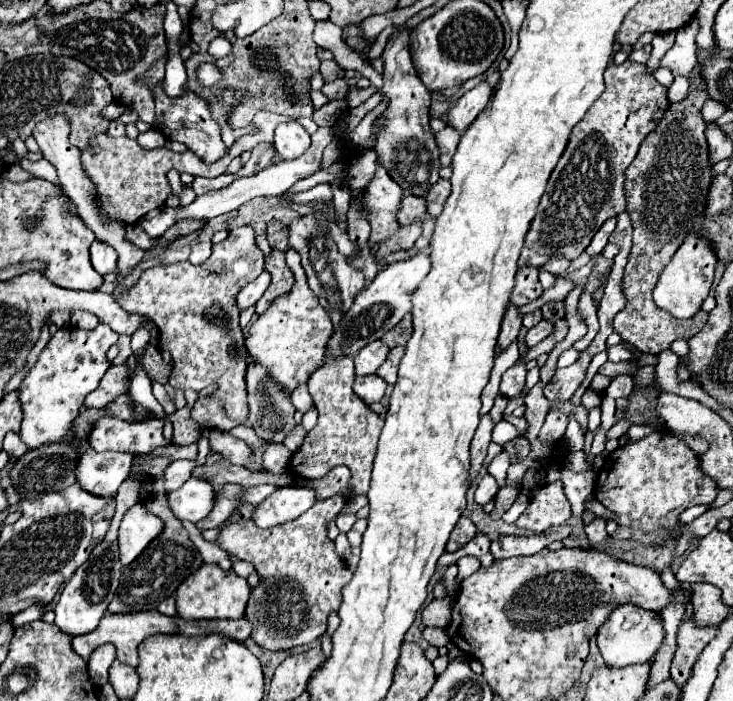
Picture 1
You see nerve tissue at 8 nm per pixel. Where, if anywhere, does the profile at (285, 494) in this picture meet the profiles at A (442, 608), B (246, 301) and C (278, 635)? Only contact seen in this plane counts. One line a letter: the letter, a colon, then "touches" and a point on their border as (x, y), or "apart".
A: apart
B: apart
C: touches (282, 522)

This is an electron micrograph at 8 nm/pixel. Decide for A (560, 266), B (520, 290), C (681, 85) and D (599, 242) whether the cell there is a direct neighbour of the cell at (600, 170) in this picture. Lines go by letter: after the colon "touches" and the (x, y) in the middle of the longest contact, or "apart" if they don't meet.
A: touches (557, 256)
B: touches (528, 266)
C: touches (668, 97)
D: touches (598, 230)

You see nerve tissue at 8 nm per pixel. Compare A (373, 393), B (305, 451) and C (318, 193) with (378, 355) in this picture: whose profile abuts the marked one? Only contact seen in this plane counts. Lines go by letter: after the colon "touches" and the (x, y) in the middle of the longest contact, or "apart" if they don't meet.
A: touches (365, 375)
B: touches (354, 365)
C: apart

